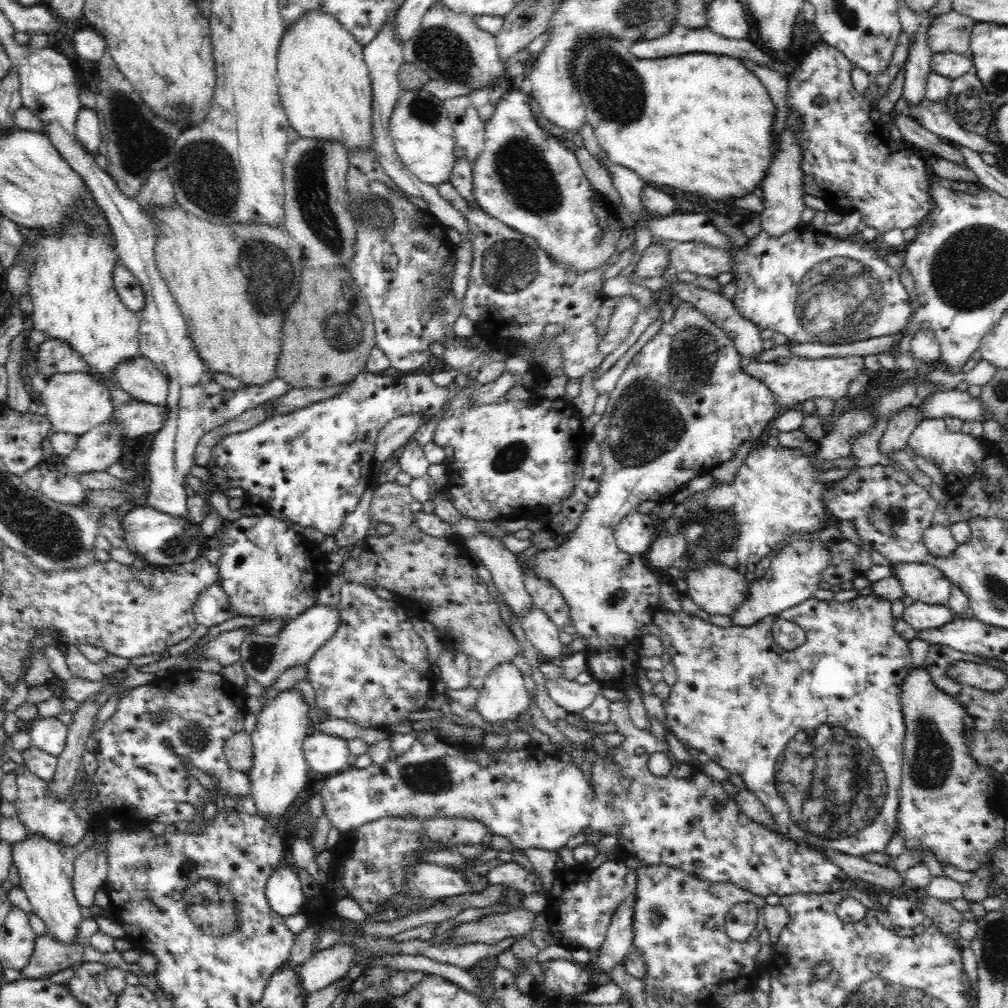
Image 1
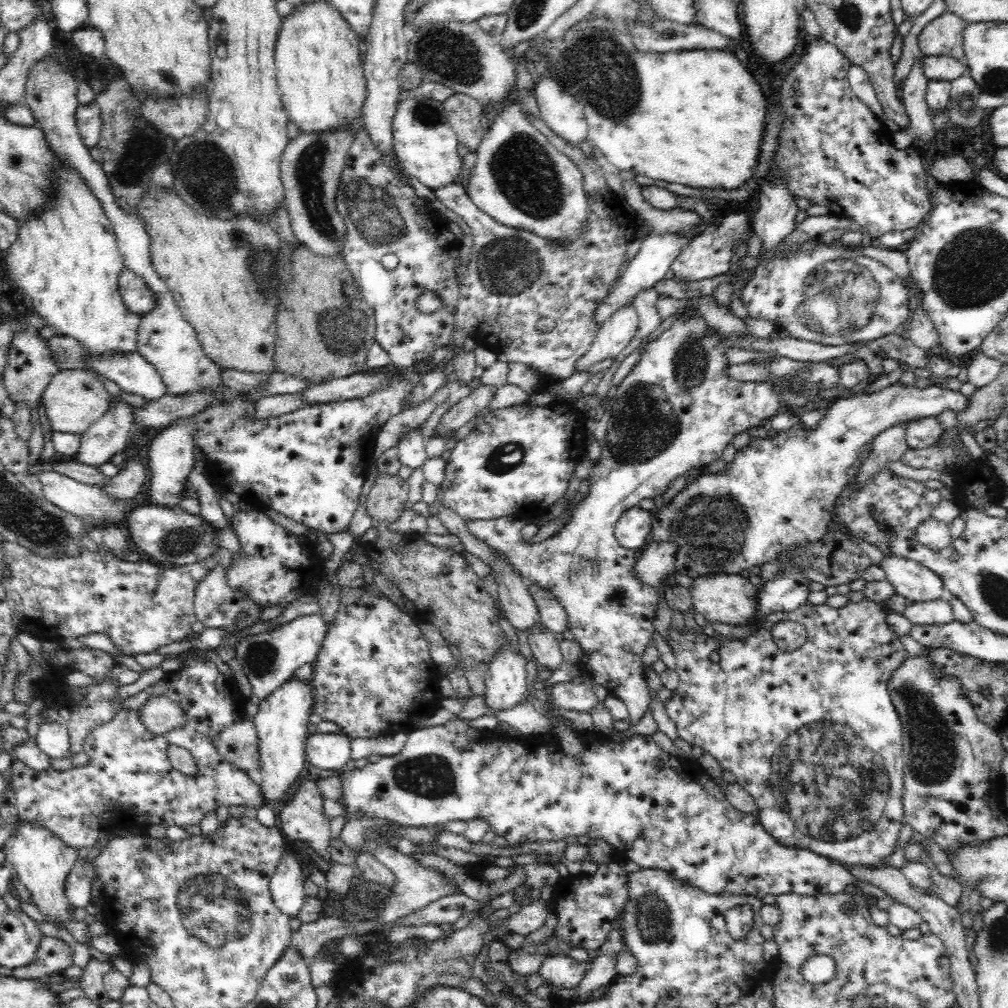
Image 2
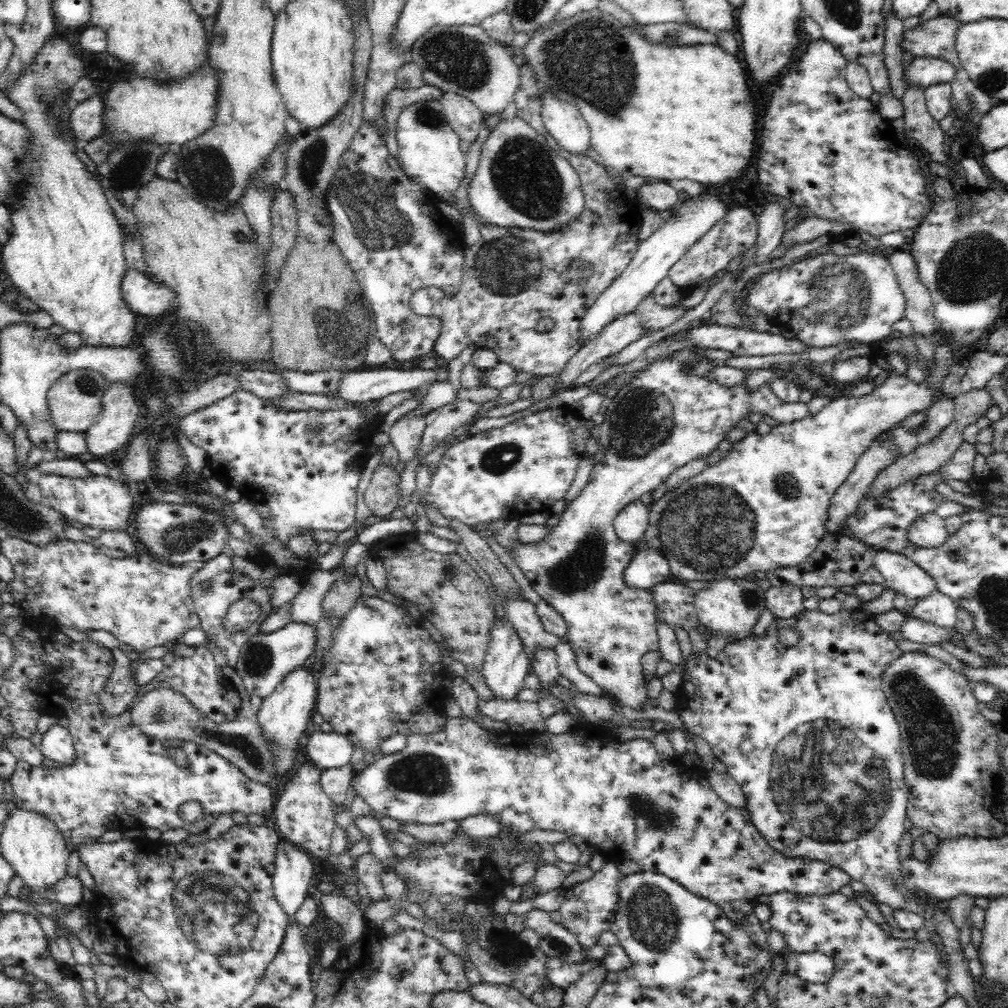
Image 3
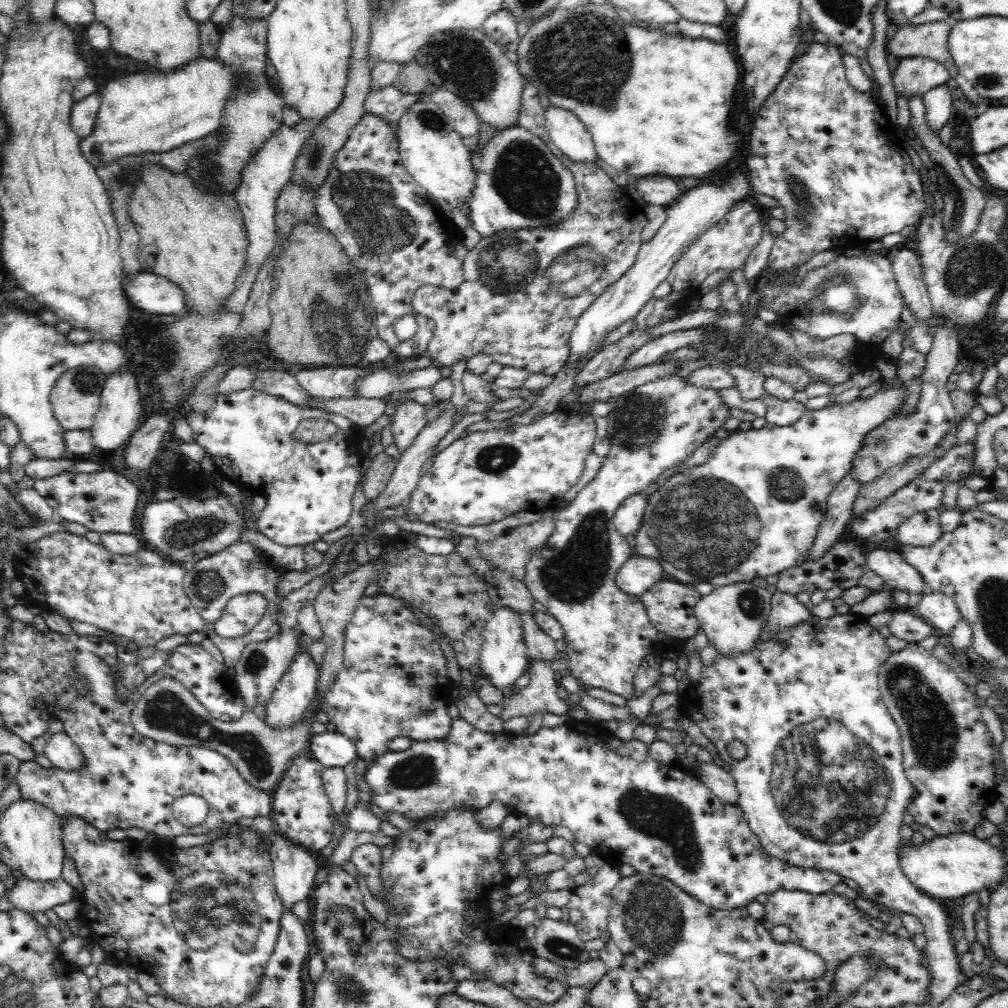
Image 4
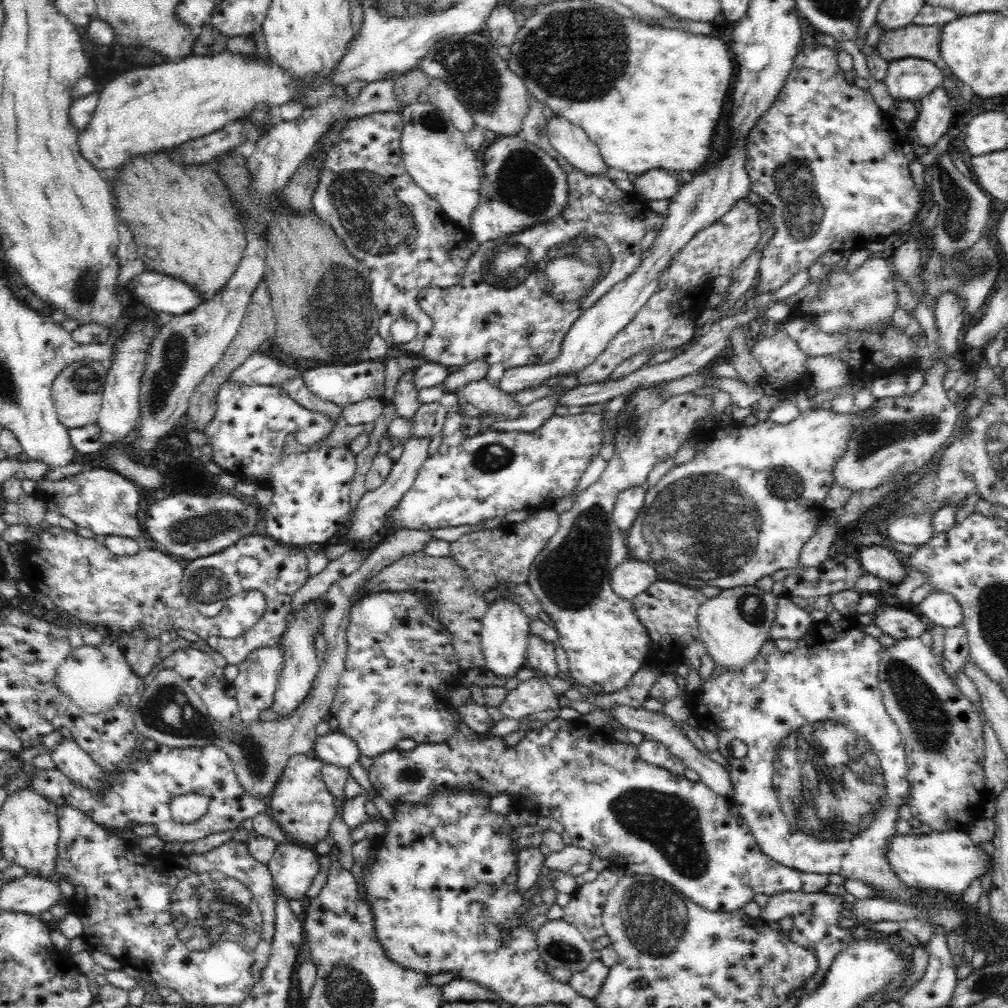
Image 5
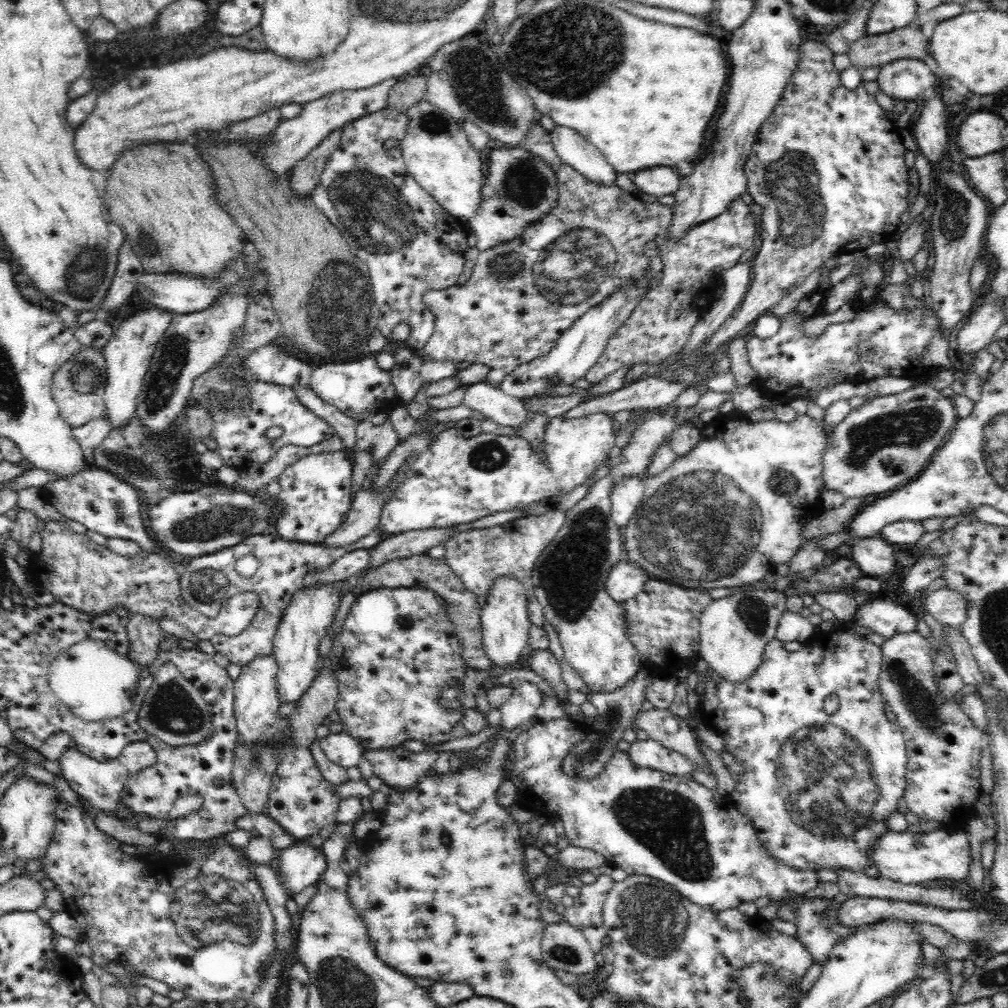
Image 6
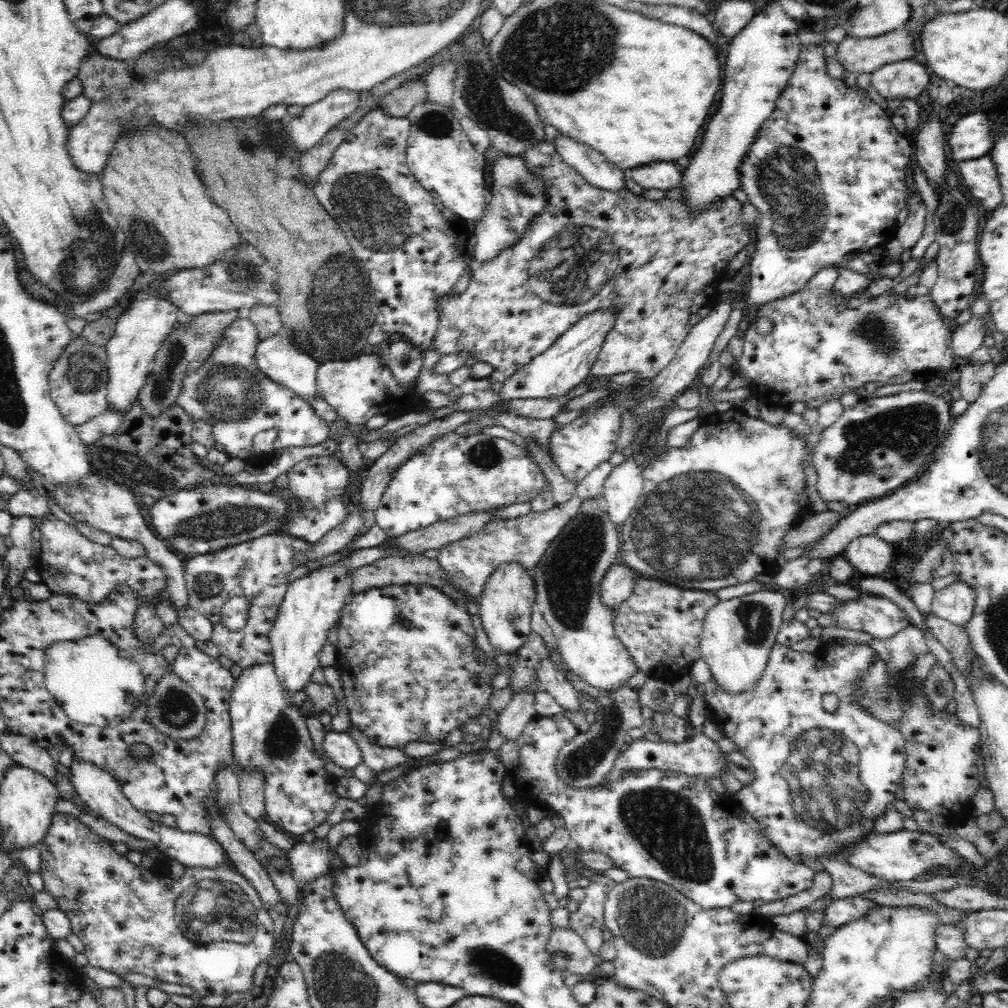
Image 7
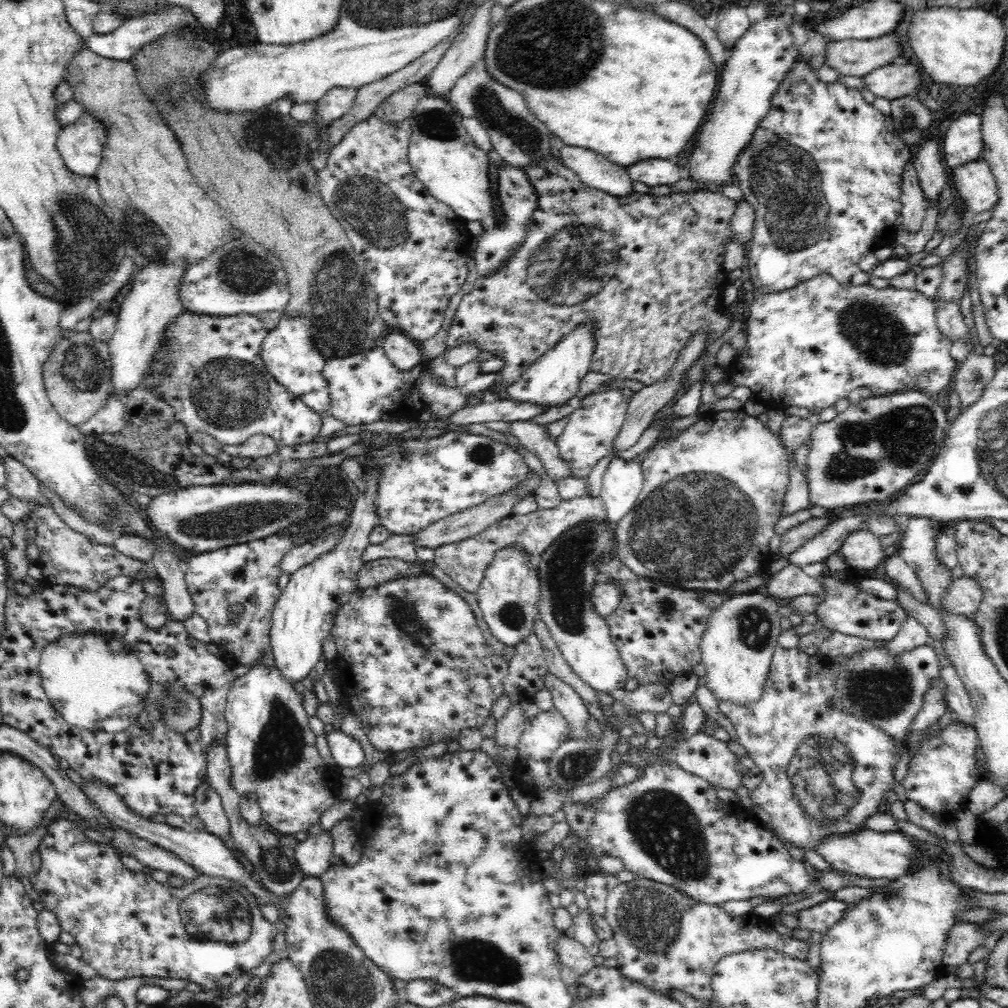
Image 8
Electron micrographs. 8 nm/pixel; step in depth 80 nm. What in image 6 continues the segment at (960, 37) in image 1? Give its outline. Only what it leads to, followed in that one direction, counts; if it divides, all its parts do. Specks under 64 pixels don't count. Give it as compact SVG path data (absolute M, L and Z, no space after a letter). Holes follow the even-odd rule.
M902 27L884 34L862 36L852 42L848 41L848 48L844 53L848 55L850 65L862 72L867 68L881 67L895 60L929 61L928 40L927 30Z

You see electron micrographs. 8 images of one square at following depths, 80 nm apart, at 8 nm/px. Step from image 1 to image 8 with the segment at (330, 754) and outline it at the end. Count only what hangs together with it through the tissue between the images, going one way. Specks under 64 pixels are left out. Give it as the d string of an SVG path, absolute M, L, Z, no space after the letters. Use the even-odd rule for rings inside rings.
M334 730L328 733L327 741L337 768L357 770L366 761L363 746L350 735Z

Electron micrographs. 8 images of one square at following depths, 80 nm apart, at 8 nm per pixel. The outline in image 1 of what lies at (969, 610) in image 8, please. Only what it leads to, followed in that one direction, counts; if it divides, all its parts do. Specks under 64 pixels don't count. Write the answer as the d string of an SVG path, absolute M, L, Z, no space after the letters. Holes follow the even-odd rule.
M914 601L904 609L902 617L914 630L920 631L944 626L954 615L947 604Z

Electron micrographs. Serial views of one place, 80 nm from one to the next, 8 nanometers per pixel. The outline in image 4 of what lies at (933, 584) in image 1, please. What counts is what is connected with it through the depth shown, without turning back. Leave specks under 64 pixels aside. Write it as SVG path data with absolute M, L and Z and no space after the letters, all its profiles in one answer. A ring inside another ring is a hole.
M879 546L866 552L867 568L880 576L890 588L907 590L909 594L927 592L922 575L897 550Z

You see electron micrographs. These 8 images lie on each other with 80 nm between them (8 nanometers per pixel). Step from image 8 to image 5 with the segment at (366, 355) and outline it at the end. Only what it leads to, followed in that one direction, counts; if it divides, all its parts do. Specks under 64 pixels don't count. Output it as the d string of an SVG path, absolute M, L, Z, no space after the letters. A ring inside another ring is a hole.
M364 357L359 363L313 367L304 371L302 375L310 392L326 402L333 402L336 406L344 408L369 398L384 402L385 365L383 360L372 361Z

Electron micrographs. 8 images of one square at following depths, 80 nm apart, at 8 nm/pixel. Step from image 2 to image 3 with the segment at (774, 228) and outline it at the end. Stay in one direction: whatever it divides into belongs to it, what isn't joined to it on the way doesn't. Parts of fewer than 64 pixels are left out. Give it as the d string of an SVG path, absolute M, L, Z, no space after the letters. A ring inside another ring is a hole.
M767 203L760 214L757 214L758 236L753 254L754 265L768 261L770 256L781 243L784 231L784 208L777 203Z

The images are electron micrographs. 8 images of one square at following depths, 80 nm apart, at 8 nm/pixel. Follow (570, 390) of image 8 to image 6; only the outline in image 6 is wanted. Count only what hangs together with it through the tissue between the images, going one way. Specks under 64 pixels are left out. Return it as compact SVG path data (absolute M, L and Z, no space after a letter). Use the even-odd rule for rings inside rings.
M628 283L628 286L624 286L622 290L618 290L616 294L612 294L610 298L600 302L598 306L594 306L592 310L588 310L586 314L580 316L576 322L572 324L562 335L560 335L559 340L552 346L549 354L542 356L541 358L536 358L534 361L528 362L527 364L520 365L518 368L514 369L512 374L506 375L503 381L499 384L499 388L502 389L504 394L515 398L524 399L530 397L540 397L546 394L546 389L548 387L553 387L558 384L562 386L570 386L576 380L584 378L585 374L596 365L598 358L604 353L609 338L616 334L618 328L622 326L624 322L630 317L630 314L639 306L640 300L646 295L647 288L645 288L644 283L638 283L638 286L633 286L632 283Z

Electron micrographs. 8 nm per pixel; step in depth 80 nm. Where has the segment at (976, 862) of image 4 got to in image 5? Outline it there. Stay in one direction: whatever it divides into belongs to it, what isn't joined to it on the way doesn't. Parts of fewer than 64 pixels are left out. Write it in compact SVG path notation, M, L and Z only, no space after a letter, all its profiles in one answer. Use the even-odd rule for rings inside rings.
M932 831L918 836L895 833L887 843L884 857L888 859L894 875L907 887L958 898L974 878L984 874L987 861L986 852L974 846L964 831Z

